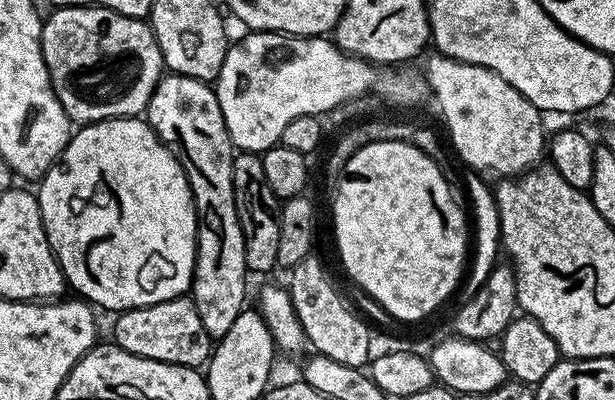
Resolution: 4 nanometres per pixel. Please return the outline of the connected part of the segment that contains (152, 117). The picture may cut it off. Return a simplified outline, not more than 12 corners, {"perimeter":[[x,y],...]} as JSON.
{"perimeter":[[161,76],[148,124],[196,207],[190,298],[213,342],[250,276],[215,87]]}

